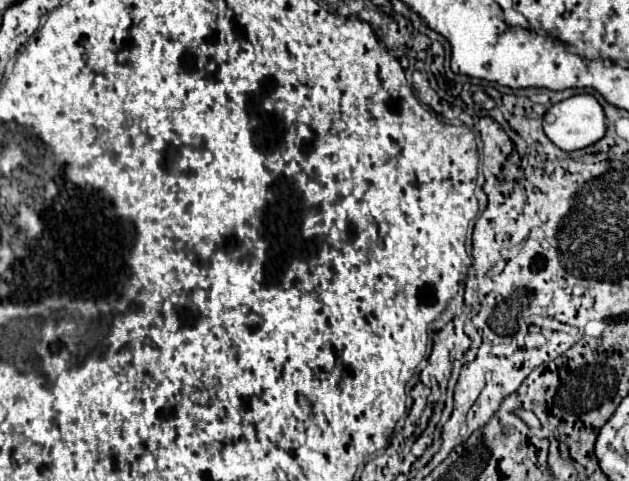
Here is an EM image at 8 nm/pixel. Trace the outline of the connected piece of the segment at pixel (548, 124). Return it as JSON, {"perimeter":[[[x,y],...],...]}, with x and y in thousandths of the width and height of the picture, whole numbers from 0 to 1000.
{"perimeter":[[[911,198],[886,218],[879,218],[863,247],[866,281],[895,314],[917,314],[930,310],[936,301],[946,301],[962,285],[965,272],[965,243],[959,235],[959,222],[943,198]]]}

